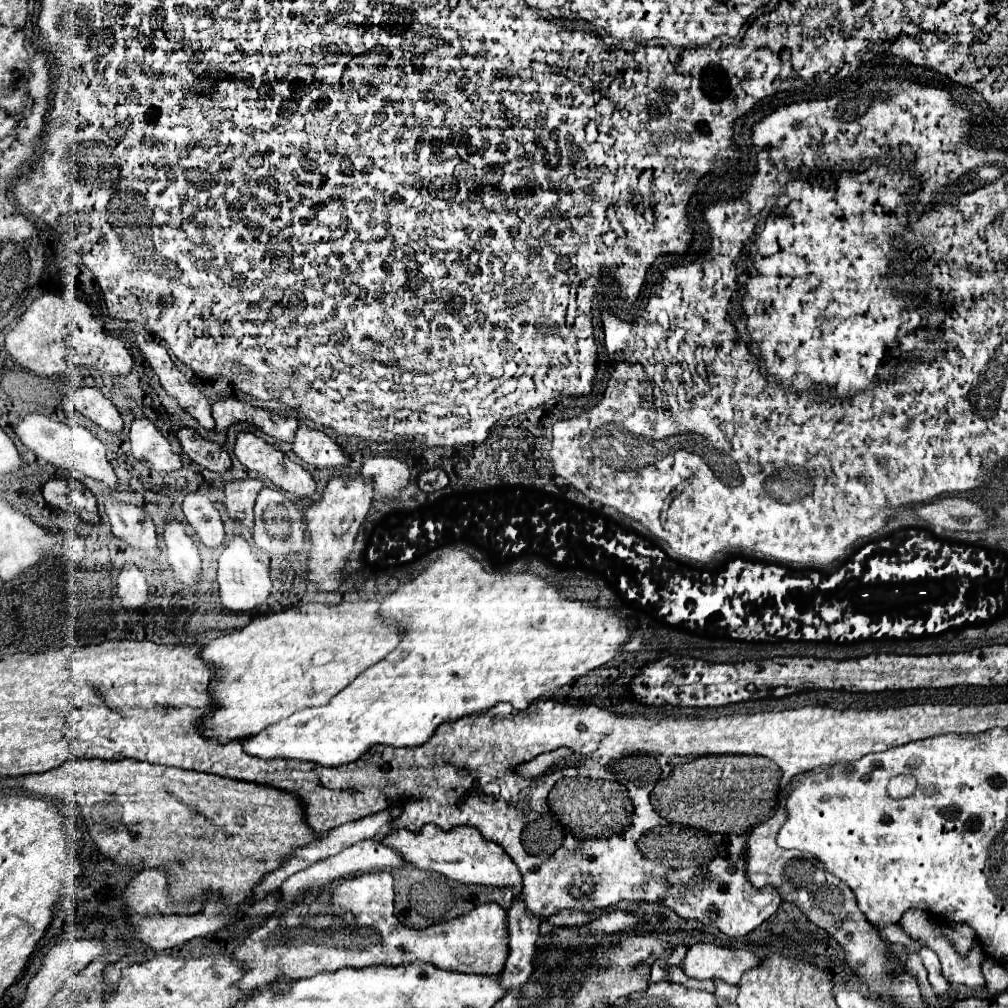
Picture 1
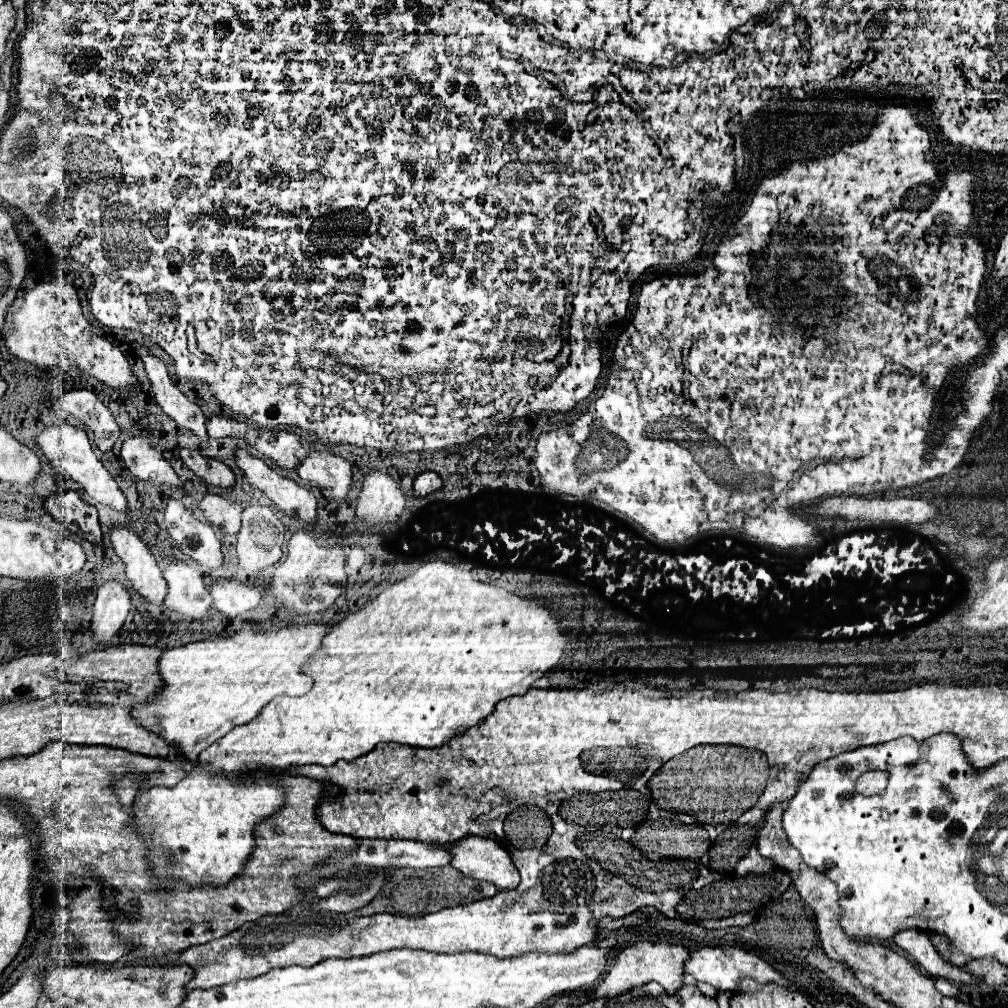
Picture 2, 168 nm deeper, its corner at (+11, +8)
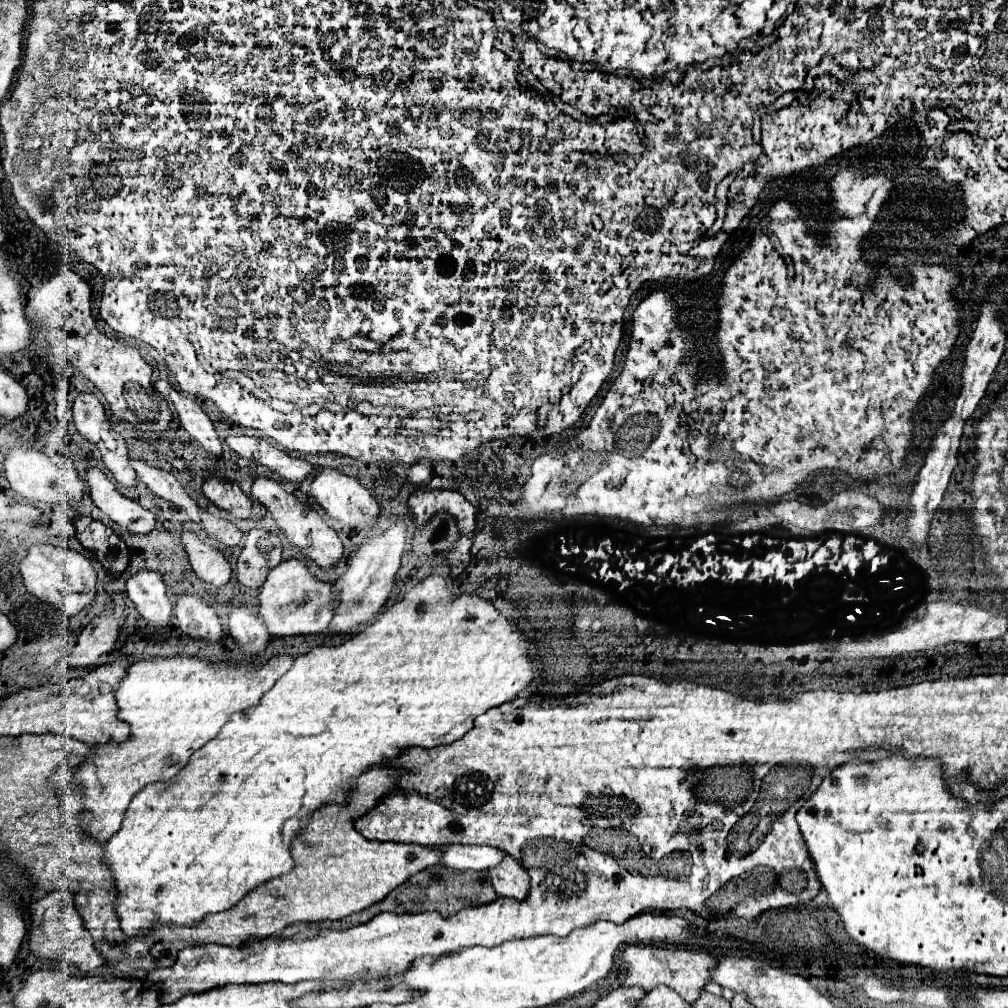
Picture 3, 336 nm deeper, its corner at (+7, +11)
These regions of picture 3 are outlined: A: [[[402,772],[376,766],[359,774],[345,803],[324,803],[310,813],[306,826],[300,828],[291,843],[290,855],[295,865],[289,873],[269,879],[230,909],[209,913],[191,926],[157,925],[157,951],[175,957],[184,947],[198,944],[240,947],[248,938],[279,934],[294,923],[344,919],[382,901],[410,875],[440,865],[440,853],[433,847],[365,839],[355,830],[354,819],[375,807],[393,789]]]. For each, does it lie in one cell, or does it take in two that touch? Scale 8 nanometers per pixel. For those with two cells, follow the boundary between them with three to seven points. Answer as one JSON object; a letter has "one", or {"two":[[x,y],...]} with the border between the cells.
{"A":"one"}

